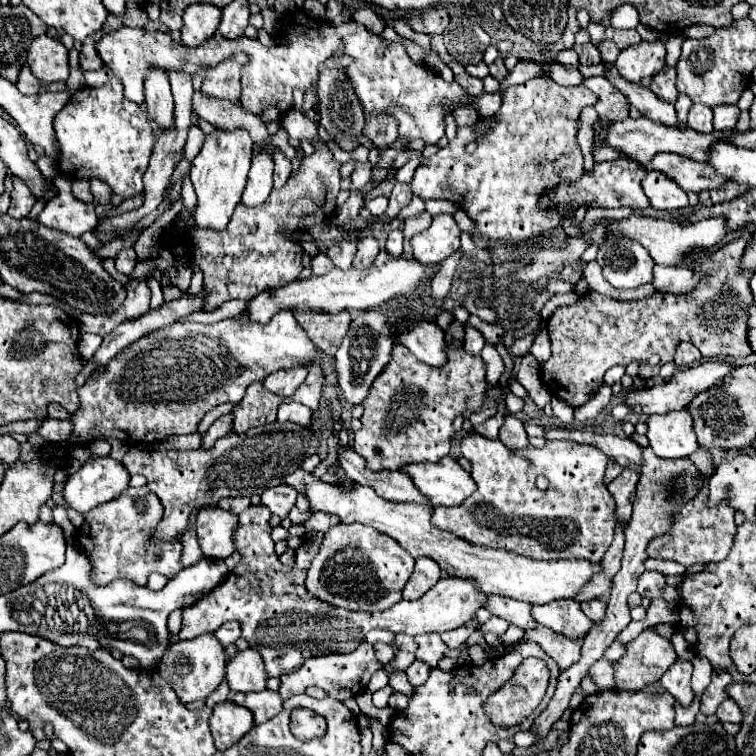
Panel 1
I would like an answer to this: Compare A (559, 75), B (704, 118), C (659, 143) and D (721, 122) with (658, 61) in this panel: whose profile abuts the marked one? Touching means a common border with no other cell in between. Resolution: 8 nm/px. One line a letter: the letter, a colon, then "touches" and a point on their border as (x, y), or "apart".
A: apart
B: apart
C: apart
D: apart

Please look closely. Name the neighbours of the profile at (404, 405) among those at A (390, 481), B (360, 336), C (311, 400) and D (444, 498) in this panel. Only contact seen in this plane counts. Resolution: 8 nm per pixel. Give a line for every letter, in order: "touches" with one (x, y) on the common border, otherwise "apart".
A: touches (383, 469)
B: touches (379, 373)
C: apart
D: touches (423, 461)

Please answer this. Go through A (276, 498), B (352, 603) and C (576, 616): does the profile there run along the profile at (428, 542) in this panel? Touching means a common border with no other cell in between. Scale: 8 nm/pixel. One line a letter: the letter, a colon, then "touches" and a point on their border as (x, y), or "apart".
A: touches (291, 487)
B: touches (381, 533)
C: touches (551, 601)

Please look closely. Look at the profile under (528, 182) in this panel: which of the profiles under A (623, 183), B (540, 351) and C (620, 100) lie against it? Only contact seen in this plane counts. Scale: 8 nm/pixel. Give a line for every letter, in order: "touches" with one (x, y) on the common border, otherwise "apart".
A: touches (550, 189)
B: apart
C: touches (592, 92)

